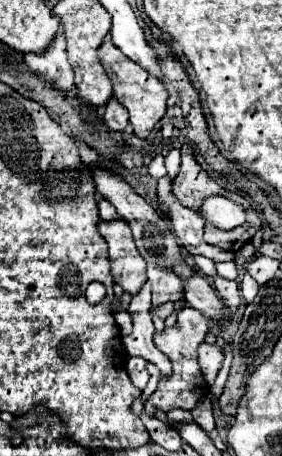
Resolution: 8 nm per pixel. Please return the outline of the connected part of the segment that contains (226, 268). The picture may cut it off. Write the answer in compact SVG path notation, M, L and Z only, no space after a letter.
M233 261L215 263L217 274L228 280L236 280L236 266Z

